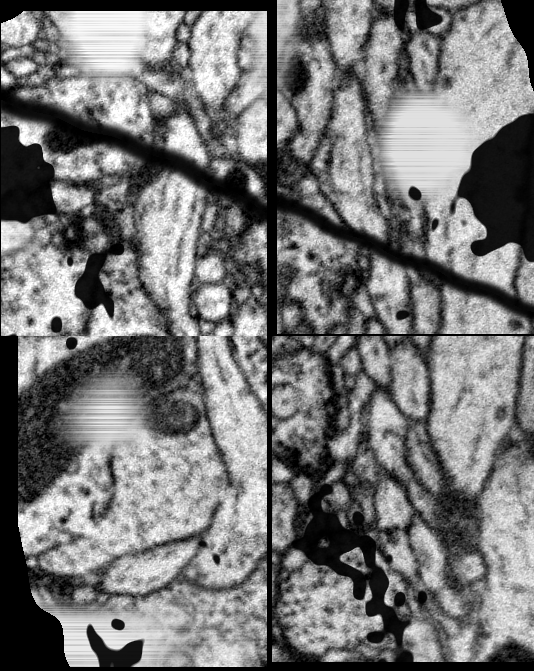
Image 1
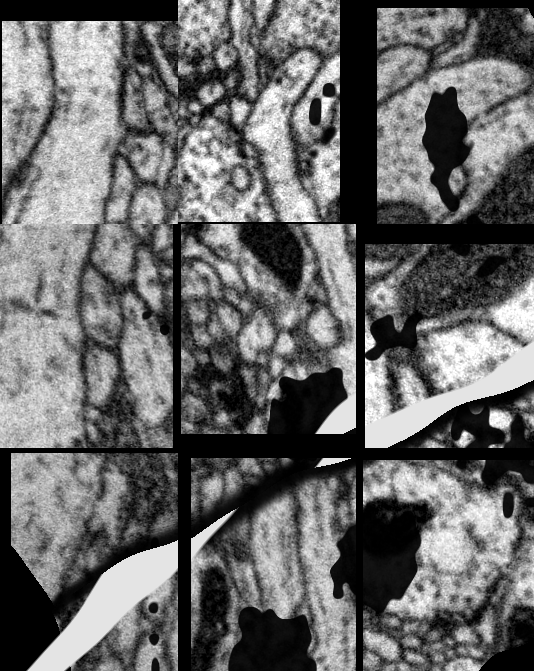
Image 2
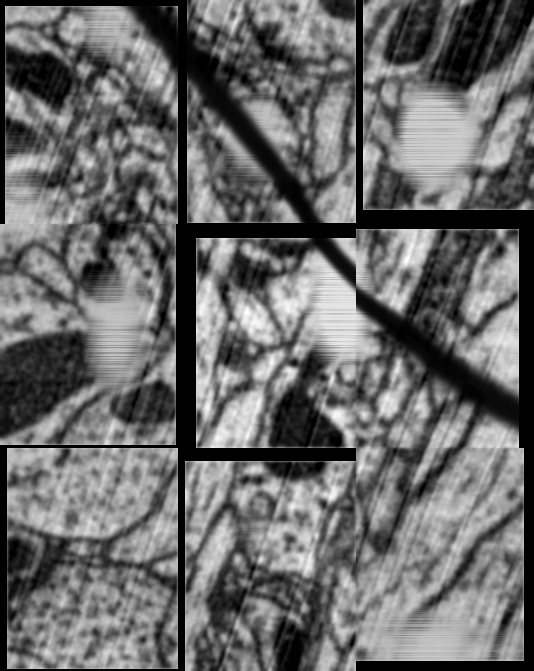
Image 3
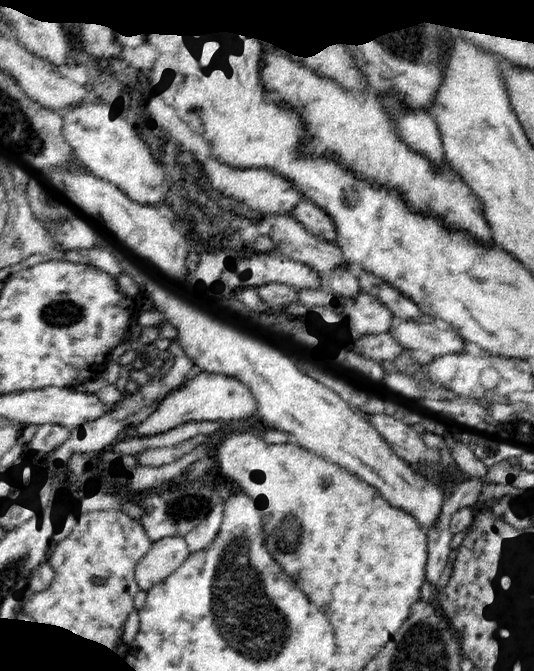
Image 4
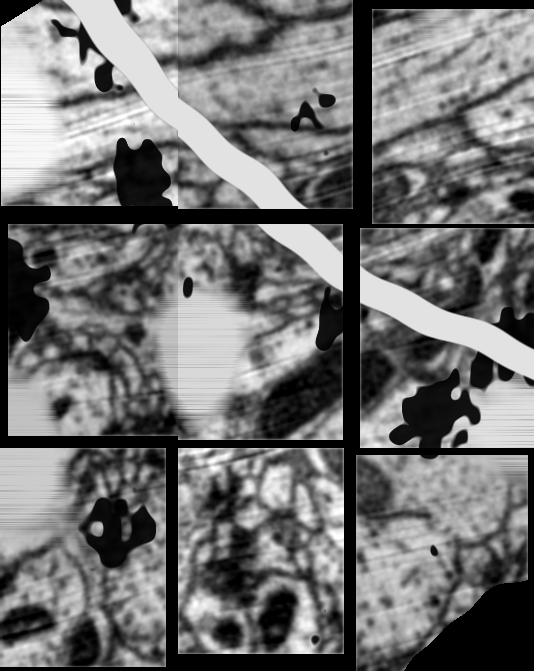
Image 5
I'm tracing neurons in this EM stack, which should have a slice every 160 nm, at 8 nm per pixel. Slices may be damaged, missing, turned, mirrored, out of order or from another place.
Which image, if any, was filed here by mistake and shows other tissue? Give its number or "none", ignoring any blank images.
none

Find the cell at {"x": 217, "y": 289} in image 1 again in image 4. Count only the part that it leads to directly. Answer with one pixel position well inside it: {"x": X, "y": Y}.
{"x": 206, "y": 397}

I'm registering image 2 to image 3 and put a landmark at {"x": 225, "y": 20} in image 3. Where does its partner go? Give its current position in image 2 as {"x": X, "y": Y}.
{"x": 448, "y": 666}

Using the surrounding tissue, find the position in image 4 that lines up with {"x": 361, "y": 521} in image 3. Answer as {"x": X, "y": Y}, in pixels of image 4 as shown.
{"x": 454, "y": 347}

